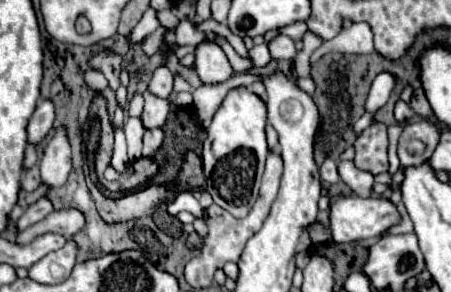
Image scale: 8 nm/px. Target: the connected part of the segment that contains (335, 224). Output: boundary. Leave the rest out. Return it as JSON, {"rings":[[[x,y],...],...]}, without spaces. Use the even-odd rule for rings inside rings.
{"rings":[[[339,196],[329,208],[329,230],[335,242],[357,242],[379,236],[389,226],[399,224],[397,208],[383,198]]]}

